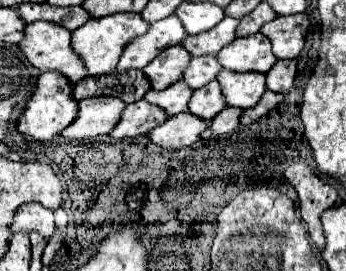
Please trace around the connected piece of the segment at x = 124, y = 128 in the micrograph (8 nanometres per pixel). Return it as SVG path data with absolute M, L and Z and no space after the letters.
M139 100L139 102L133 102L133 104L125 106L125 112L121 114L121 120L113 128L113 132L109 132L109 136L113 140L137 138L137 136L143 136L149 130L153 130L165 118L167 116L161 108L155 108L153 104L149 104L145 100Z

